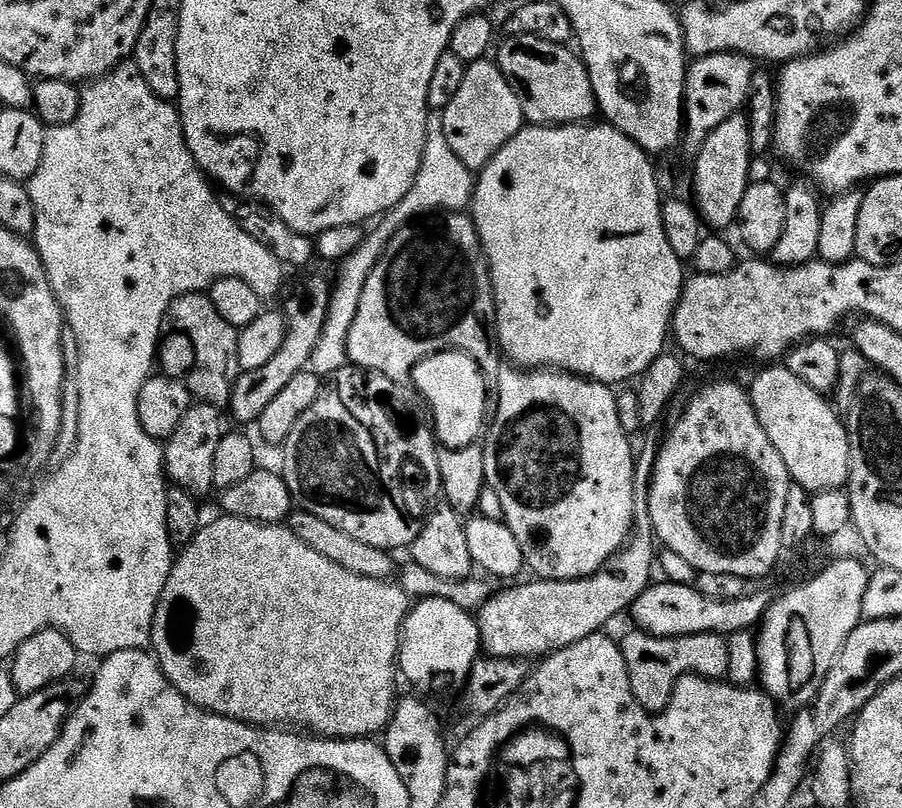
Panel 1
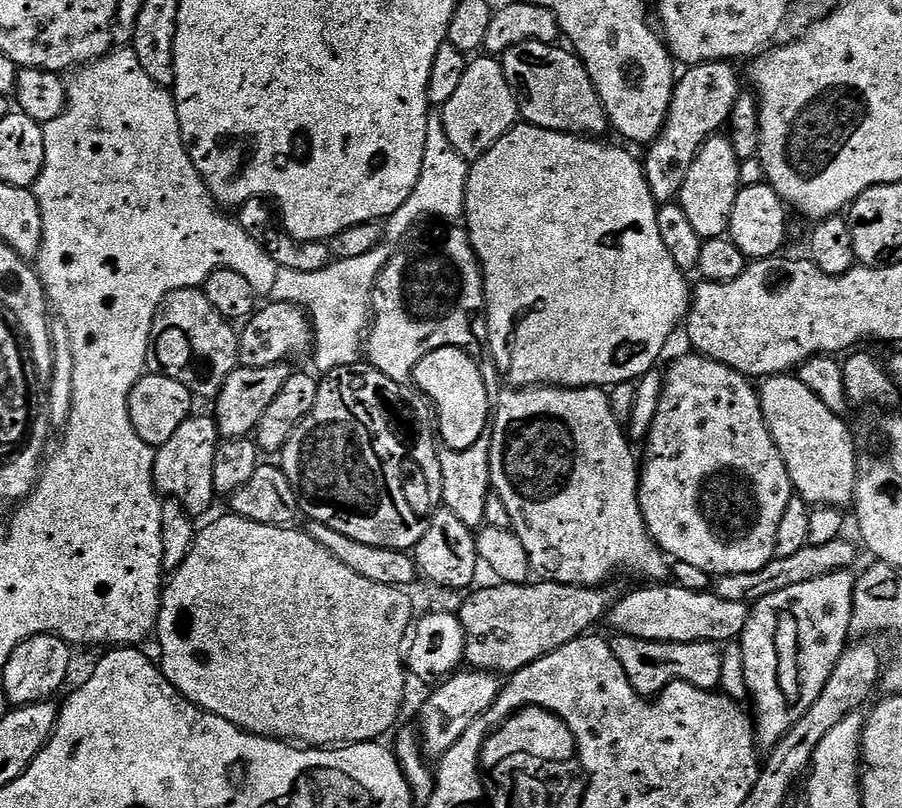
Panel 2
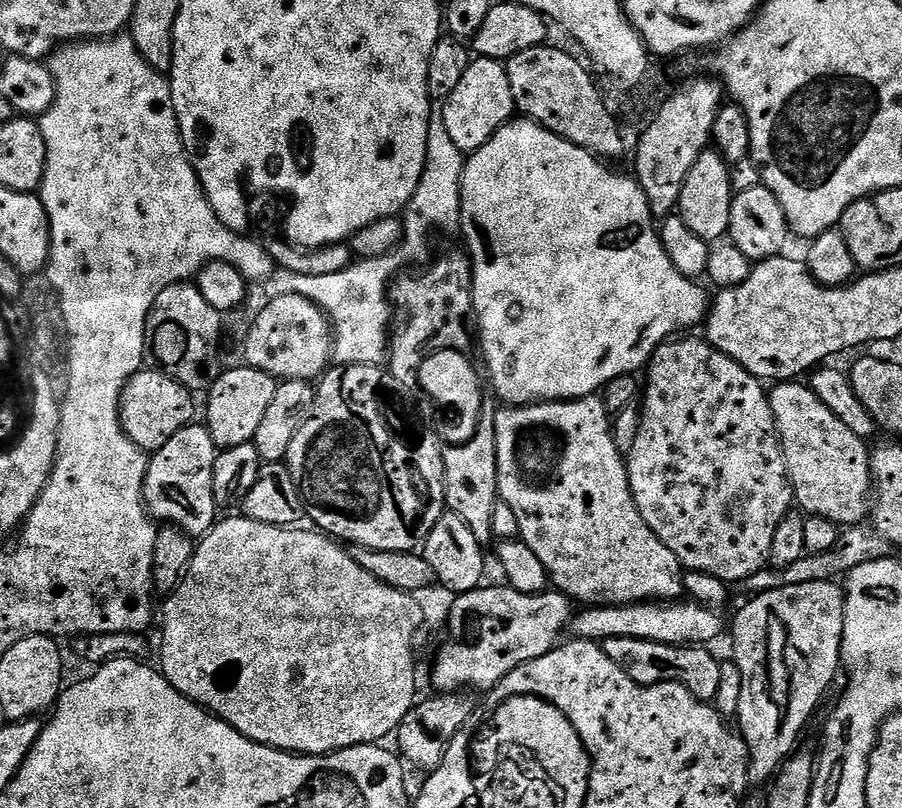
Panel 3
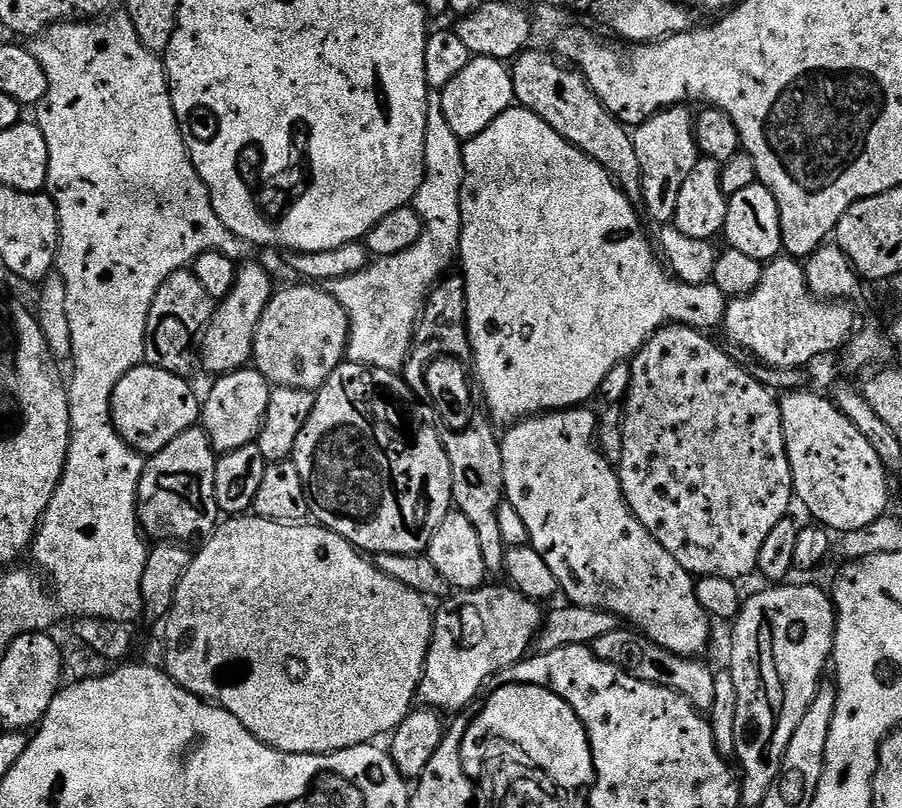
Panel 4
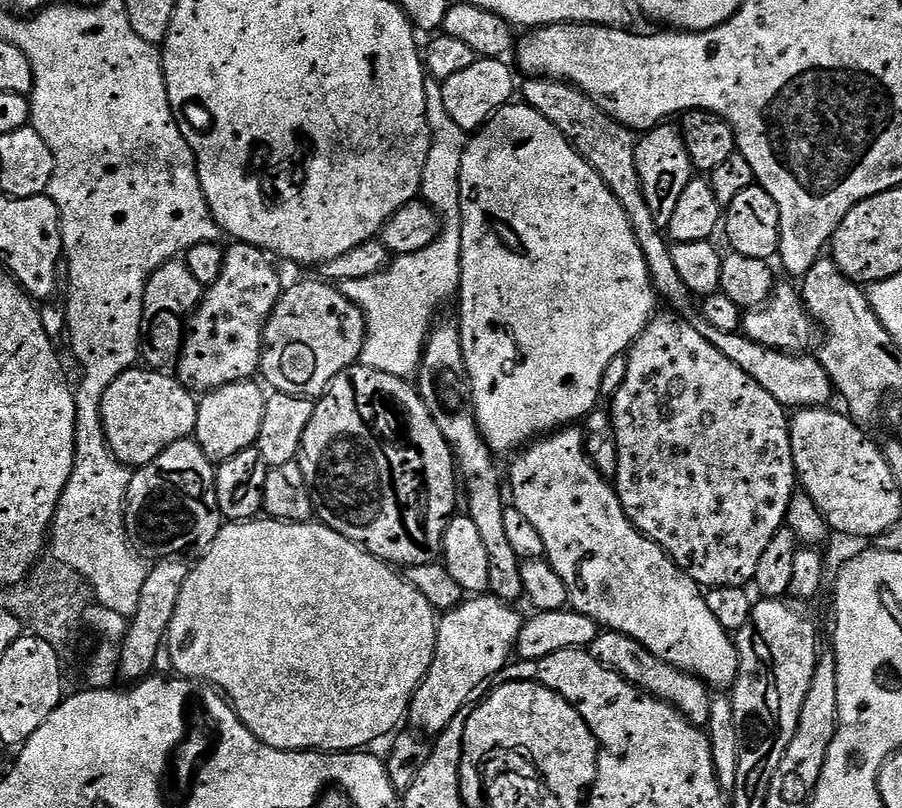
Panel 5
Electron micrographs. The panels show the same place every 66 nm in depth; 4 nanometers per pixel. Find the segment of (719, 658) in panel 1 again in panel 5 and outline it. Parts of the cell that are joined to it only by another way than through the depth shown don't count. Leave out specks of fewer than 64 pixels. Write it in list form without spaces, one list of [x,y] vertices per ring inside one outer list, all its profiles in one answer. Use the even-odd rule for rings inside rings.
[[[602,630],[594,638],[590,651],[598,663],[606,666],[606,670],[614,670],[614,674],[636,688],[641,688],[646,694],[665,700],[670,707],[677,708],[695,728],[704,728],[707,725],[714,696],[708,685],[698,677],[683,672],[681,668],[675,668],[670,662],[662,662],[662,658],[650,654],[650,650],[642,646],[642,642],[621,632]]]

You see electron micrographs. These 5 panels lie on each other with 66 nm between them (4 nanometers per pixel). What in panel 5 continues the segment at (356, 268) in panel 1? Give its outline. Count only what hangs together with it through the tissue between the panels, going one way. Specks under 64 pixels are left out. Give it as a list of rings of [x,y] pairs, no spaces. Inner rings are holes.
[[[428,78],[425,79],[424,85],[426,86],[426,118],[428,119],[428,133],[432,139],[432,145],[422,170],[419,199],[426,201],[440,216],[442,223],[438,238],[434,242],[430,242],[430,246],[426,246],[426,250],[418,250],[418,254],[395,257],[392,265],[384,272],[374,274],[374,278],[362,278],[358,282],[344,282],[339,285],[340,293],[360,307],[364,321],[368,324],[359,363],[363,364],[365,368],[382,370],[382,374],[394,374],[405,378],[415,377],[419,372],[428,338],[434,329],[434,321],[437,319],[435,316],[439,314],[440,307],[451,296],[453,299],[459,293],[460,275],[462,274],[460,175],[462,174],[466,134],[454,122],[454,118],[450,118],[446,105],[442,103],[441,81]]]

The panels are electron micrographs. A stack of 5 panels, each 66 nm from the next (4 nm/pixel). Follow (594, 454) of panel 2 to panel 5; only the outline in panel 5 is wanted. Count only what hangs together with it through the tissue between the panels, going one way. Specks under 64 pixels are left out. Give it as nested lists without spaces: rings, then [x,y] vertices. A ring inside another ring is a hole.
[[[565,426],[545,438],[539,439],[527,445],[515,457],[516,461],[512,464],[512,492],[510,488],[510,496],[514,499],[514,506],[518,511],[522,512],[523,517],[527,521],[532,522],[535,530],[542,536],[542,546],[544,547],[544,556],[548,561],[548,565],[556,571],[558,578],[562,578],[562,582],[566,582],[566,590],[568,591],[568,604],[575,611],[586,614],[590,618],[594,618],[601,629],[610,632],[621,632],[630,638],[634,638],[638,642],[642,642],[642,646],[646,646],[646,650],[650,650],[650,654],[654,654],[658,658],[662,658],[662,662],[670,662],[675,668],[681,668],[683,672],[689,672],[692,676],[696,676],[699,680],[704,681],[712,690],[728,690],[735,685],[736,675],[738,674],[738,650],[734,643],[733,637],[724,629],[722,622],[718,622],[718,618],[714,618],[714,613],[710,611],[708,605],[708,597],[705,589],[694,582],[694,578],[690,578],[675,564],[669,556],[662,550],[662,546],[658,546],[650,538],[646,538],[635,526],[630,522],[630,518],[626,518],[626,514],[622,510],[622,502],[616,496],[616,489],[602,475],[598,474],[598,470],[592,465],[592,459],[588,457],[586,451],[586,436],[583,431],[579,432],[579,427]]]

